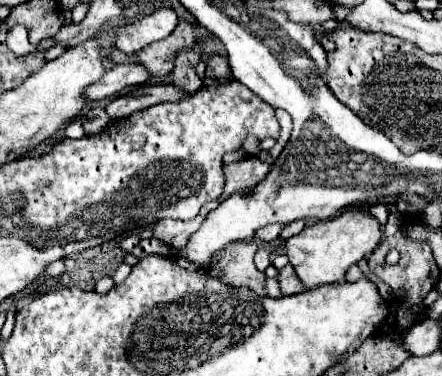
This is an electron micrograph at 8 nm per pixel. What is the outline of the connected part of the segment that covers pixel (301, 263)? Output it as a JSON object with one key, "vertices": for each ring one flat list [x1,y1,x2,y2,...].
{"vertices":[[344,210,336,218,320,220,306,226,298,236,286,240,286,256,294,266,298,278,306,288,316,288,318,284,344,282,346,270,360,258,374,252,382,240,380,222,362,210]]}

